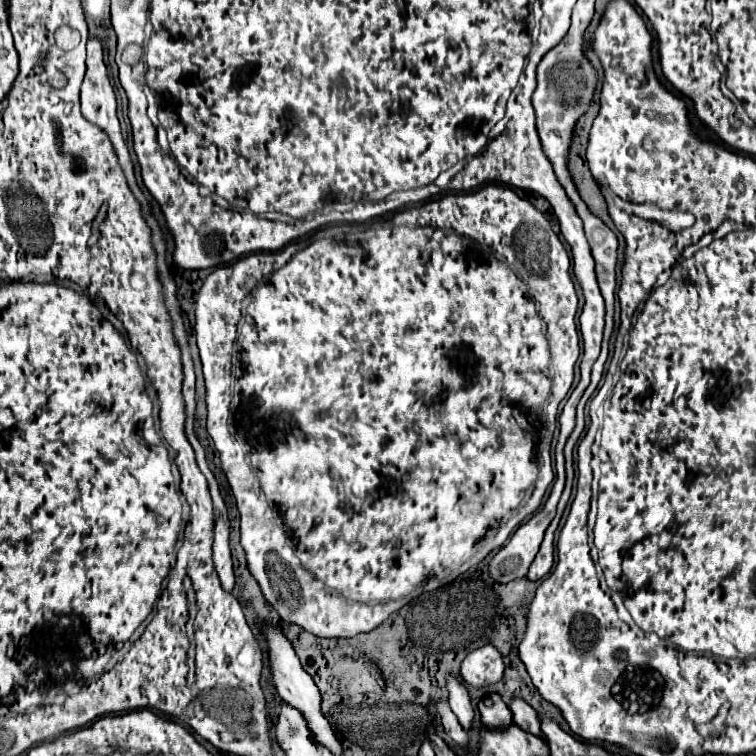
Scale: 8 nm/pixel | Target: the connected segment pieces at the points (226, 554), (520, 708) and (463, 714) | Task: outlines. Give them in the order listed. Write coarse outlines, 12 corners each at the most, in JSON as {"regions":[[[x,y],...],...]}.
{"regions":[[[214,497],[212,561],[226,591],[234,587],[228,513]],[[510,699],[512,719],[518,727],[542,737],[538,713],[524,699]],[[446,675],[450,707],[460,725],[470,729],[474,711],[466,687]]]}

